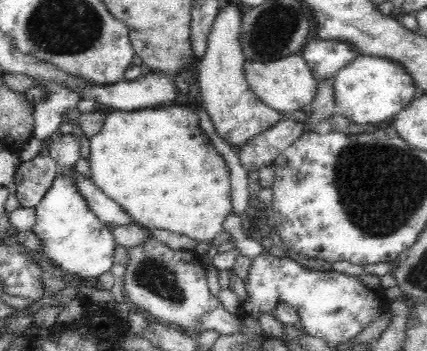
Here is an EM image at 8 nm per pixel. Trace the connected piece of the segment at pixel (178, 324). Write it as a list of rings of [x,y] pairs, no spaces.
[[[154,238],[146,239],[138,247],[128,249],[130,265],[125,265],[125,297],[141,307],[150,319],[183,330],[192,331],[204,313],[214,311],[221,303],[208,288],[206,266],[196,251],[173,250]]]

